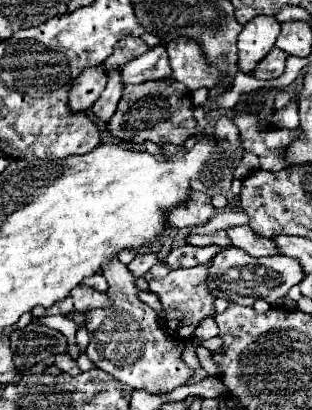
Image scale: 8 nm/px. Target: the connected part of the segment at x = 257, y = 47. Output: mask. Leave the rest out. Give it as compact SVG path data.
M256 16L238 34L238 68L252 74L256 64L272 50L280 34L280 22L274 16Z

